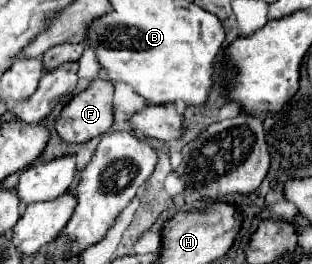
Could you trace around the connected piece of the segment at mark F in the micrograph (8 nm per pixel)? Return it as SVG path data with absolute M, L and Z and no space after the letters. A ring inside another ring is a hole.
M95 78L87 90L73 96L57 118L57 132L65 142L87 142L107 134L113 124L113 84Z

